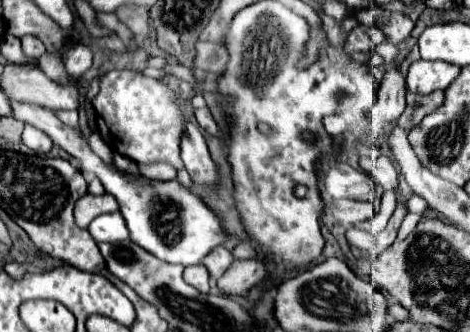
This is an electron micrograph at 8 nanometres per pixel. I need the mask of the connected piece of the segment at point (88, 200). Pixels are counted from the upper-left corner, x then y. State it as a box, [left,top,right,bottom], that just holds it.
[74,194,118,228]

